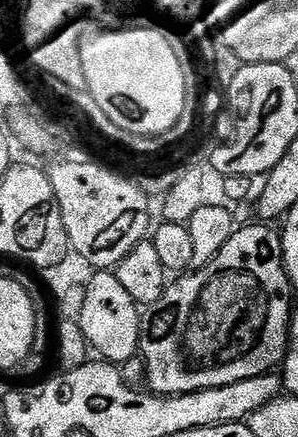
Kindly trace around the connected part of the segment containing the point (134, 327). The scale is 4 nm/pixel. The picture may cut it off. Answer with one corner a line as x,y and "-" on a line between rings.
97,270
92,275
85,284
86,298
79,319
81,329
90,349
100,359
110,364
125,366
133,355
138,355
141,347
142,309
135,302
135,298
127,294
126,288
119,283
119,278
112,271

